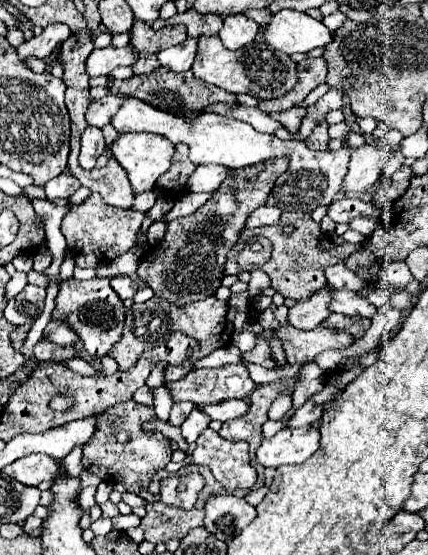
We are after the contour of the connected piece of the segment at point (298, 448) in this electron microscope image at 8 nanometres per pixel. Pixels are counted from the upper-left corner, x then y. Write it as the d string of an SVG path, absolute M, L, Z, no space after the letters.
M314 427L280 429L274 437L262 441L256 459L264 467L300 465L318 449L318 443L320 433Z

